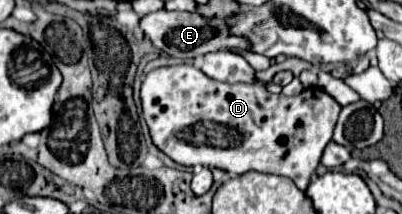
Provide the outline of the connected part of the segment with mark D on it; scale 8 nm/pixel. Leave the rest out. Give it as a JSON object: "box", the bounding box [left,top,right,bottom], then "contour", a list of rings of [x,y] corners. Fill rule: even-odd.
{"box":[140,64,342,190],"contour":[[[178,64],[178,66],[160,66],[160,68],[154,68],[150,70],[144,80],[142,80],[142,88],[140,88],[140,100],[142,100],[142,116],[150,128],[150,136],[152,136],[152,142],[158,150],[162,150],[166,156],[170,156],[176,164],[182,164],[182,166],[212,166],[212,168],[220,168],[220,170],[226,170],[226,172],[234,172],[234,174],[244,174],[244,172],[264,172],[264,174],[278,174],[278,176],[286,176],[290,178],[300,190],[306,190],[308,188],[308,182],[312,178],[312,174],[316,172],[318,164],[320,164],[320,158],[322,158],[322,152],[326,148],[326,144],[332,140],[332,130],[336,126],[336,120],[338,120],[338,114],[342,110],[342,106],[330,96],[326,94],[322,88],[306,88],[302,94],[294,96],[294,98],[288,98],[284,94],[270,94],[266,88],[264,88],[264,82],[258,82],[258,84],[226,84],[226,82],[216,82],[212,78],[208,78],[202,70],[198,70],[196,66],[192,64]]]}

